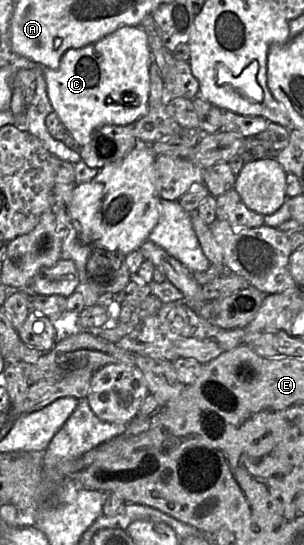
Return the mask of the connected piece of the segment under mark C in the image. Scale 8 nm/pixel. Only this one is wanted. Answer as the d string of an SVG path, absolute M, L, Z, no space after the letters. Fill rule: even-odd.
M122 26L91 45L67 50L57 69L43 69L53 111L81 147L89 143L97 127L134 124L146 115L150 64L151 51L146 32L141 27ZM126 95L135 95L138 101L127 101Z

